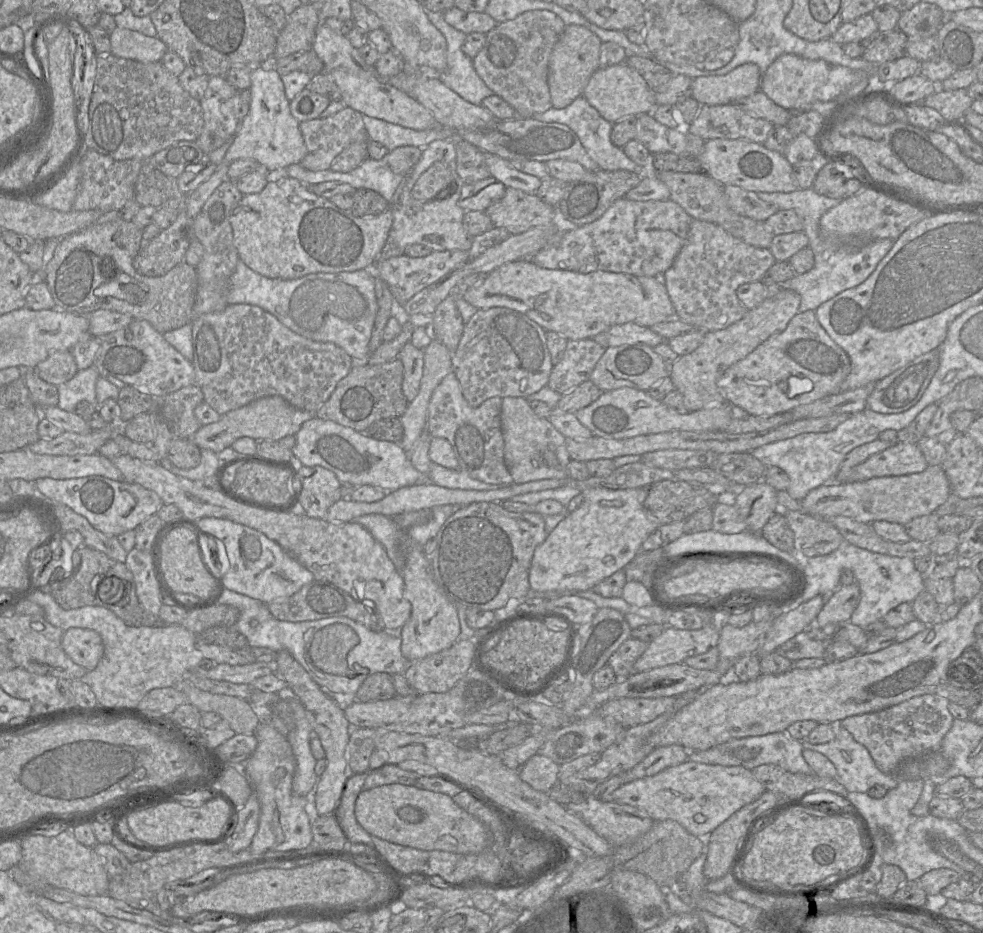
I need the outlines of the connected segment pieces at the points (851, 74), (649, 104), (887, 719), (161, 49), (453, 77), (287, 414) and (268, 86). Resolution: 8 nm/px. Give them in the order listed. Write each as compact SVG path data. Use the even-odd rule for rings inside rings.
M783 54L762 74L760 90L777 105L792 113L798 113L809 111L811 104L817 101L834 100L862 79L868 79L868 74L862 70L833 65L821 59L811 60L795 54Z
M626 63L598 68L590 77L582 95L605 120L611 123L625 116L652 113L656 106L655 92L648 87L643 77Z
M944 693L925 694L879 711L849 716L841 721L841 725L852 734L858 743L866 747L876 766L882 772L896 774L905 762L920 759L940 750L942 740L954 721L948 708L949 704L950 700Z
M116 27L109 35L111 54L143 63L161 62L168 51L158 37L149 37L139 32Z
M426 9L426 14L447 42L447 66L438 74L439 79L464 100L482 105L482 101L494 93L476 73L472 58L462 51L467 35L449 25L443 12Z
M268 396L227 412L215 423L200 427L191 440L200 449L208 449L218 454L230 448L241 437L253 438L256 441L279 441L285 436L295 436L301 426L314 417L315 413L296 409L280 396Z
M270 64L251 67L251 102L248 114L239 123L232 144L223 161L216 167L208 180L194 191L184 194L180 200L180 209L185 208L189 217L195 218L214 190L227 179L227 172L232 162L238 159L253 159L267 171L283 169L292 164L299 164L307 153L299 123L290 113L290 101L286 98L281 75Z

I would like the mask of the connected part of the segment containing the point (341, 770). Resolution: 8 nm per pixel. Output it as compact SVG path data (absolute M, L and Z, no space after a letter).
M281 650L277 652L277 657L275 659L277 665L277 674L286 682L288 690L292 692L304 705L304 707L310 711L314 716L314 735L316 735L324 748L325 758L327 760L327 766L319 777L316 783L316 793L315 793L315 804L319 816L333 814L339 806L339 801L341 799L345 784L347 779L352 775L349 771L347 763L347 746L352 728L358 728L357 726L352 726L344 713L344 710L335 701L335 698L329 694L326 690L320 687L309 675L309 673L304 669L304 667L292 656L292 654L287 650Z

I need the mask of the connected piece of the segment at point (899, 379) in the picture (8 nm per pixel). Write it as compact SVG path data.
M939 350L925 353L875 383L867 408L883 414L907 411L921 399L940 362Z

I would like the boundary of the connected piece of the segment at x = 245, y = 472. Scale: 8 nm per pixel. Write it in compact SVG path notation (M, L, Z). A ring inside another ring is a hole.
M251 462L239 464L235 478L231 486L228 486L232 491L260 502L281 504L289 499L292 493L292 481L289 471Z

